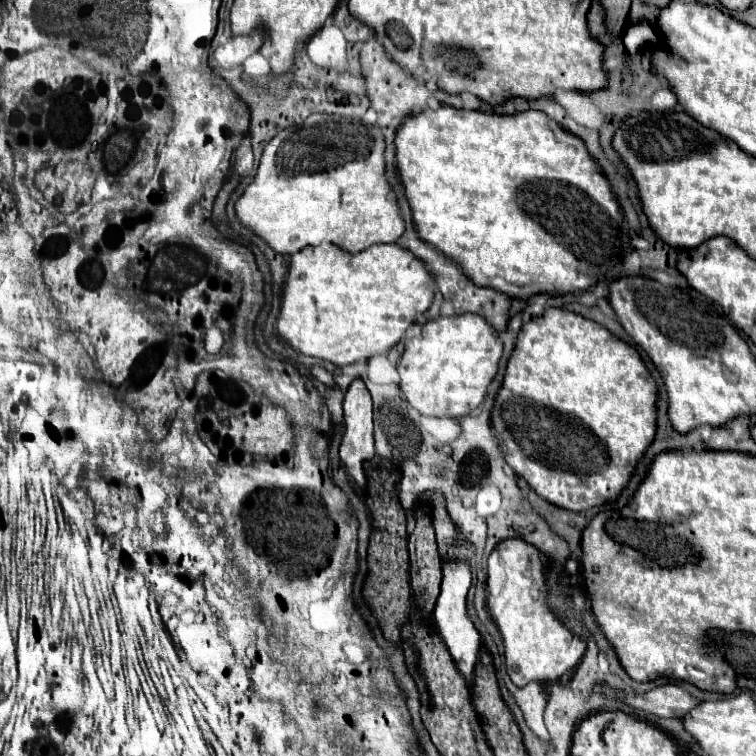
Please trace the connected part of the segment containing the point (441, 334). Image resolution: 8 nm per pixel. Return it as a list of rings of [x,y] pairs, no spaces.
[[[438,316],[422,326],[420,338],[406,342],[404,356],[398,364],[400,390],[406,402],[422,416],[464,418],[484,400],[488,384],[498,372],[500,356],[502,342],[482,316]]]

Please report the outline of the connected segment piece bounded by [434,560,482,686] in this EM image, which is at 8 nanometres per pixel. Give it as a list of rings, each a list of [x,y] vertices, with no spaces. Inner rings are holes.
[[[448,560],[444,562],[444,580],[442,580],[442,588],[440,588],[440,596],[436,600],[434,606],[434,620],[436,620],[436,630],[440,632],[444,644],[448,646],[458,672],[464,676],[464,680],[468,682],[468,686],[472,686],[474,682],[474,670],[480,658],[480,650],[482,650],[482,640],[478,630],[474,628],[474,624],[470,622],[468,614],[466,614],[466,594],[470,588],[470,564],[462,562],[462,560]]]

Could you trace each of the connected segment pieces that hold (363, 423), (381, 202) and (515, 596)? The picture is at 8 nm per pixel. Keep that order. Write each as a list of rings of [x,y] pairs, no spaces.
[[[354,380],[350,388],[346,390],[344,398],[344,438],[340,444],[340,460],[346,466],[346,474],[356,482],[356,486],[362,490],[366,486],[366,472],[364,462],[378,462],[376,450],[374,450],[374,438],[372,438],[372,396],[362,380]]]
[[[314,114],[314,116],[306,118],[306,124],[302,124],[302,126],[296,124],[296,126],[290,126],[290,128],[282,130],[264,148],[264,154],[262,154],[260,168],[258,168],[256,176],[246,186],[242,196],[236,200],[236,204],[234,204],[236,220],[242,226],[246,226],[252,234],[262,238],[276,254],[282,254],[282,256],[292,256],[294,252],[298,252],[298,250],[302,250],[306,246],[318,246],[318,244],[324,244],[324,242],[334,244],[334,246],[338,246],[340,250],[344,250],[348,254],[362,252],[362,250],[366,250],[366,248],[370,248],[374,244],[392,244],[392,242],[396,242],[404,232],[404,222],[402,222],[398,204],[388,200],[390,186],[388,186],[388,182],[384,178],[384,142],[382,140],[384,138],[382,138],[378,128],[366,126],[366,124],[362,124],[362,120],[356,120],[356,118],[344,118],[344,116],[334,116],[334,114]]]
[[[506,538],[488,556],[488,580],[486,580],[486,606],[502,636],[506,666],[512,682],[522,688],[528,682],[552,684],[570,672],[582,658],[586,642],[572,636],[562,622],[550,612],[546,604],[544,588],[544,564],[542,556],[532,544],[522,538]]]

